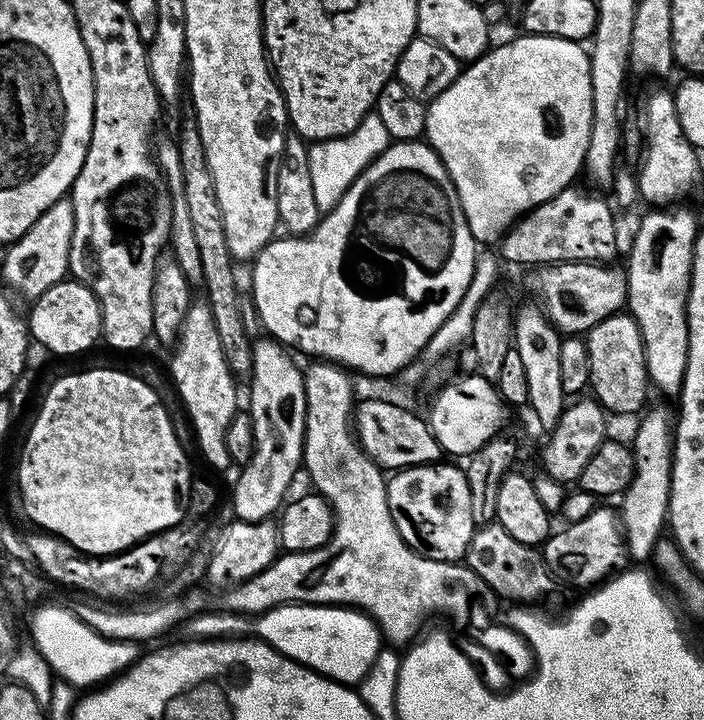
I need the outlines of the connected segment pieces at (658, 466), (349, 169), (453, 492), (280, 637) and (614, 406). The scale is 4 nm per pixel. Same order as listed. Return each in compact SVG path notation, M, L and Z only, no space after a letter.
M651 406L641 415L634 442L631 441L632 457L635 460L635 473L621 495L622 510L618 515L625 537L625 547L629 557L638 564L651 559L657 541L666 524L669 494L672 477L672 414L664 406Z
M369 114L360 121L353 132L337 136L335 140L322 140L311 145L308 152L306 171L310 174L310 182L314 182L314 202L318 202L321 213L326 214L346 194L352 183L364 173L365 168L380 153L390 146L386 126L382 126L382 118Z
M444 463L401 468L400 471L393 471L387 477L390 518L394 518L394 526L398 526L398 534L402 534L404 541L416 552L420 552L426 558L460 562L463 561L466 550L470 546L470 538L478 525L471 518L471 492L465 469Z
M283 604L251 621L255 639L289 656L297 664L316 669L339 684L359 685L382 650L382 633L375 620L362 611L331 604Z
M619 312L605 318L586 333L584 341L589 358L589 385L600 406L611 415L637 415L645 407L650 381L645 366L645 347L642 346L641 331L632 316Z

